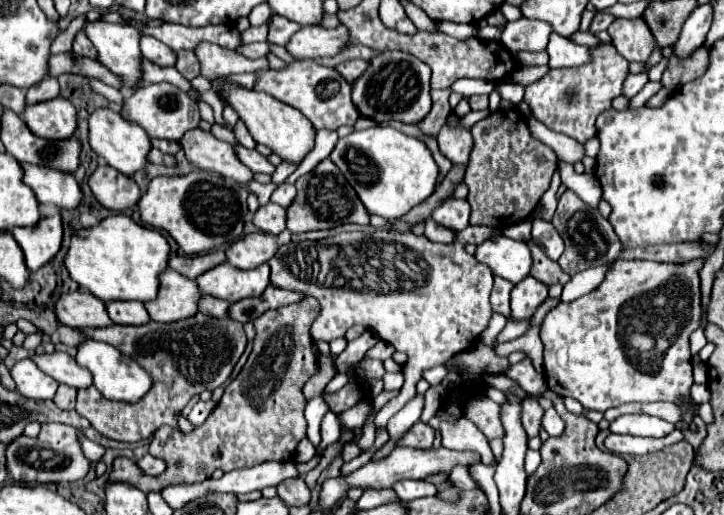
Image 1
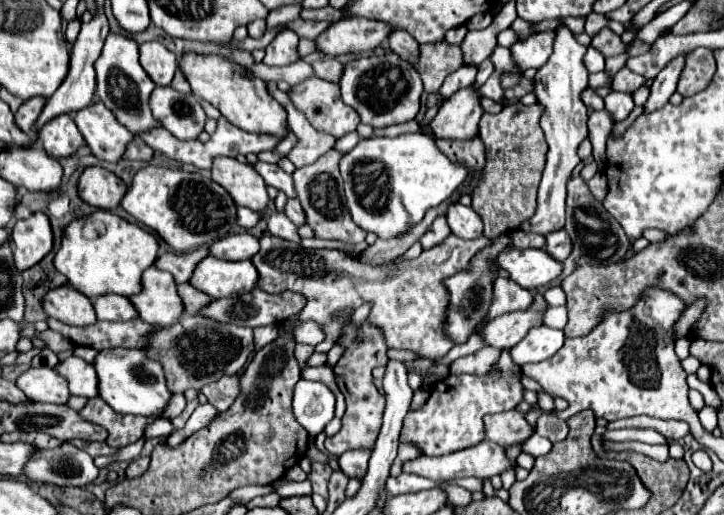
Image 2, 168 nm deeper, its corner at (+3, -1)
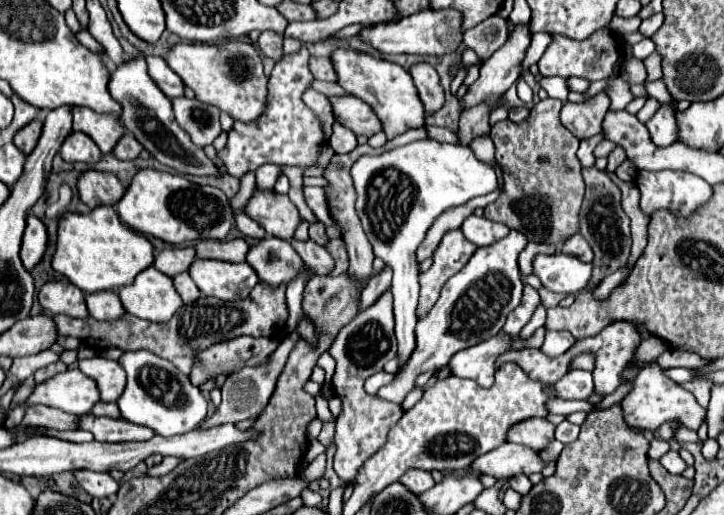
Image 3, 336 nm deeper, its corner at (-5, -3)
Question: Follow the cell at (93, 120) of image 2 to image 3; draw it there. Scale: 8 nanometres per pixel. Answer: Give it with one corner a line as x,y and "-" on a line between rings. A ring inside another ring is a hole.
73,107
73,131
81,131
89,135
101,153
111,153
119,137
125,133
125,129
119,125
115,117
103,115
103,113
93,113
87,107

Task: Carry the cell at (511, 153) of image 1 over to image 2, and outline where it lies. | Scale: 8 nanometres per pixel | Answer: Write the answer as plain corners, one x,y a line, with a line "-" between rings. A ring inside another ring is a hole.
511,103
497,115
483,113
479,121
479,137
485,145
487,163
481,171
481,181
471,193
471,207
483,219
483,235
489,239
517,229
535,213
537,183
541,181
547,155
539,115
541,107
537,107
537,103
531,107

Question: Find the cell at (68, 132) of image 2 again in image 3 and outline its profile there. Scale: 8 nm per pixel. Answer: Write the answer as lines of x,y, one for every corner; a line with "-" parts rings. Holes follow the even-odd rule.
71,133
61,145
59,155
67,163
97,163
101,159
101,151
85,133

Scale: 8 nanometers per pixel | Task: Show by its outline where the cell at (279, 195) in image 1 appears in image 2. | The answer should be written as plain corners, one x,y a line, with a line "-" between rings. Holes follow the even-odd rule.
287,199
283,213
285,213
295,225
305,225
305,213
303,213
303,209
301,209
299,199

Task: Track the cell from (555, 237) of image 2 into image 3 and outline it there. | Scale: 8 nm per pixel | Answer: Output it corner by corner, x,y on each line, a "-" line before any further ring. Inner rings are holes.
575,233
573,237
569,237
569,241
563,243
561,251
567,253
567,255
573,255
573,257
585,261
585,263
593,261
593,251
589,249
589,243
583,239
581,233

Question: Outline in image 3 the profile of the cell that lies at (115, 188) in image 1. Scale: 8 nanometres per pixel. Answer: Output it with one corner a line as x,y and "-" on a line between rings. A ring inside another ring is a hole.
85,171
81,173
77,181
79,199
89,207
95,209
99,205
115,205
123,193
125,187
113,173
101,173
101,171

